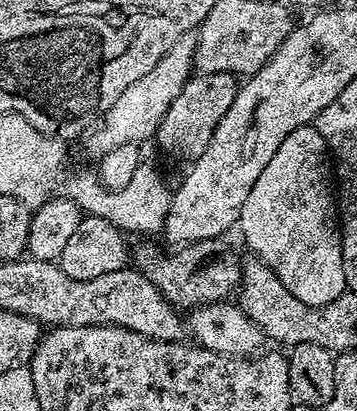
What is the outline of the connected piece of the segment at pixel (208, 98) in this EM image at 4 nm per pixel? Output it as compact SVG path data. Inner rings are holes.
M229 71L212 75L192 74L191 78L183 84L181 93L173 97L173 103L161 117L157 143L160 143L169 154L176 155L179 159L187 159L186 161L199 159L201 153L209 149L209 141L213 141L213 133L221 117L229 113L229 105L233 105L236 90L236 76Z

